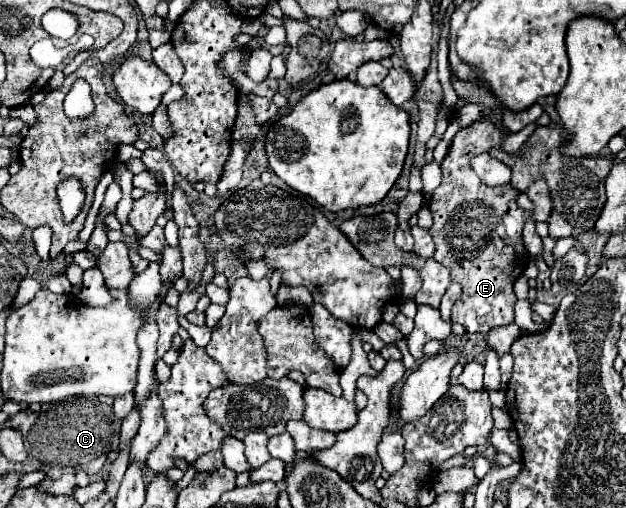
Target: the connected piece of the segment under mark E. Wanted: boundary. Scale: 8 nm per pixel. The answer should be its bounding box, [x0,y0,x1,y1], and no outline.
[428,121,528,333]

